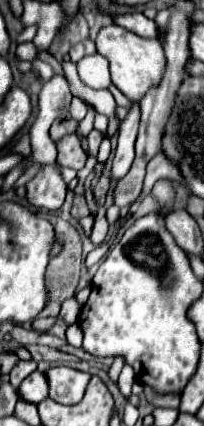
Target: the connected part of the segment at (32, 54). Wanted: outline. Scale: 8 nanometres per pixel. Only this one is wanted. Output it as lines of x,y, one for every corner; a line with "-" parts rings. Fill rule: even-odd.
32,42
19,44
16,49
16,56
18,56
21,61
32,62
36,57
36,53
36,47

